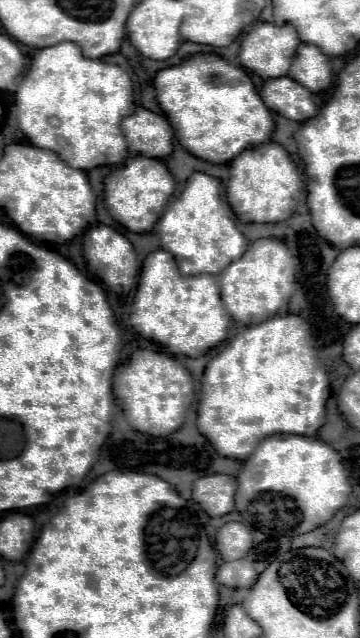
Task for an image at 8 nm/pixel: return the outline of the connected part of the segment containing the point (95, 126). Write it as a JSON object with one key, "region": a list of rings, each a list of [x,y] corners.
{"region":[[[61,42],[57,46],[43,48],[35,54],[27,76],[17,88],[17,122],[21,132],[37,148],[57,152],[71,168],[93,170],[97,166],[121,166],[127,152],[127,142],[121,132],[121,120],[133,114],[133,84],[127,72],[117,64],[105,60],[89,60],[81,54],[81,48],[73,42]]]}

